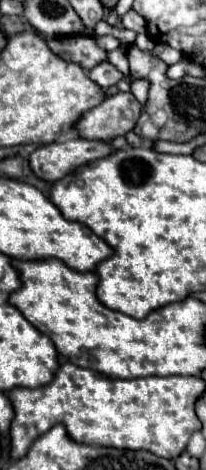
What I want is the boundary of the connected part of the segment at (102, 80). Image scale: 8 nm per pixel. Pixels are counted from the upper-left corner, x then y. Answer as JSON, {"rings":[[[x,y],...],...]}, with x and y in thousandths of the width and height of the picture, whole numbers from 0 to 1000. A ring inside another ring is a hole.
{"rings":[[[495,130],[485,138],[466,138],[466,147],[427,151],[427,164],[437,164],[476,185],[524,189],[524,185],[563,181],[563,177],[592,168],[592,155],[583,155],[553,138],[534,138],[524,130]]]}

